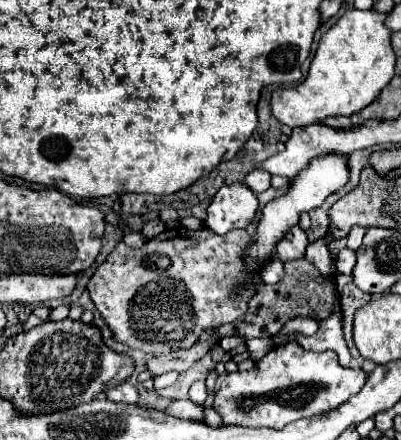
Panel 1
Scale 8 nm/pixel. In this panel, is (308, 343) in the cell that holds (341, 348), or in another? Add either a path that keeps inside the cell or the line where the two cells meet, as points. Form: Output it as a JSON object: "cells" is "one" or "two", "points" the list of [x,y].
{"cells":"one","points":[[309,342]]}

